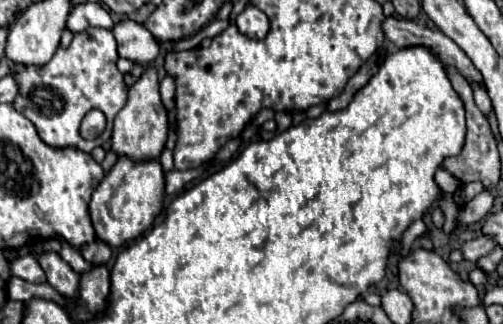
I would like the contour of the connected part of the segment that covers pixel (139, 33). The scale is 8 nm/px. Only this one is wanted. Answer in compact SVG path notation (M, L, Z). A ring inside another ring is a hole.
M127 19L117 23L111 31L117 39L119 57L125 57L133 63L149 65L159 55L159 43L145 25Z

